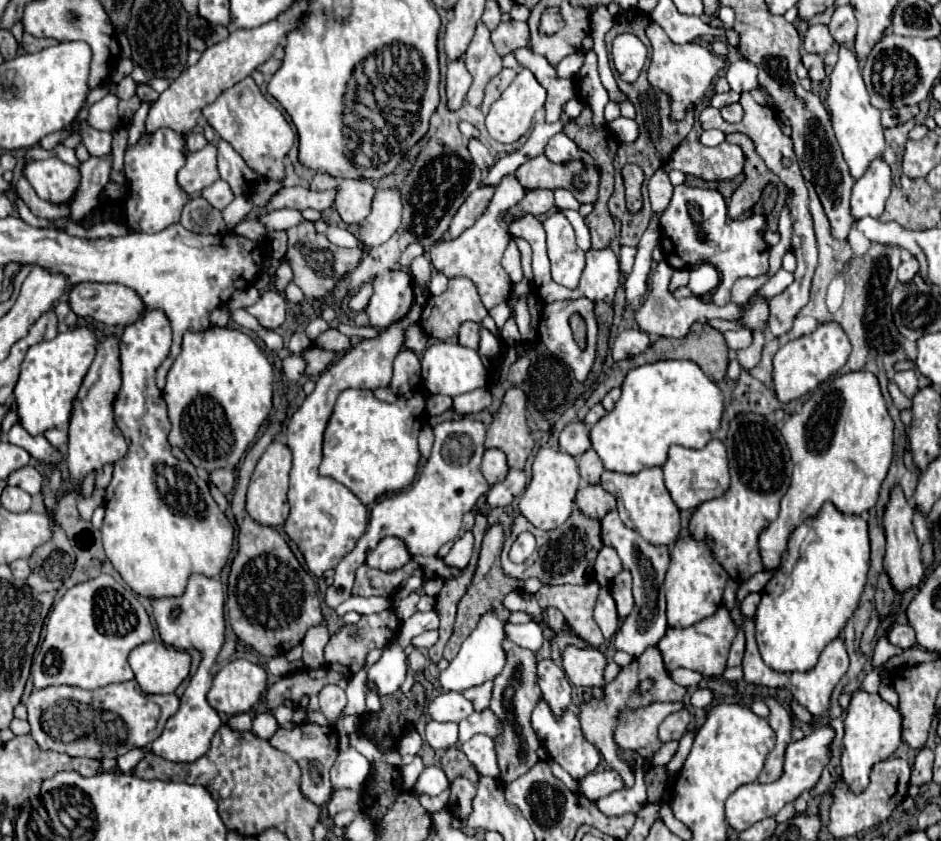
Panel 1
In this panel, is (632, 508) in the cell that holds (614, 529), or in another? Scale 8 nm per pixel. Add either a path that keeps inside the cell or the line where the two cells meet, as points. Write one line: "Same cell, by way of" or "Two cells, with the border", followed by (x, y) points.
Two cells, with the border (616, 510), (623, 523), (630, 529), (635, 529), (648, 543), (670, 547)

